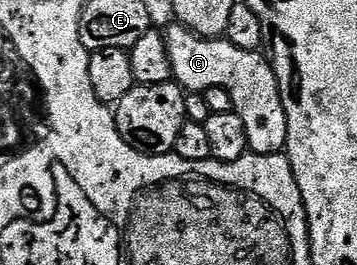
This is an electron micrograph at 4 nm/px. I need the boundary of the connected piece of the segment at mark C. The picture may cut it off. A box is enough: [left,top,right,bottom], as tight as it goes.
[164,25,288,155]

